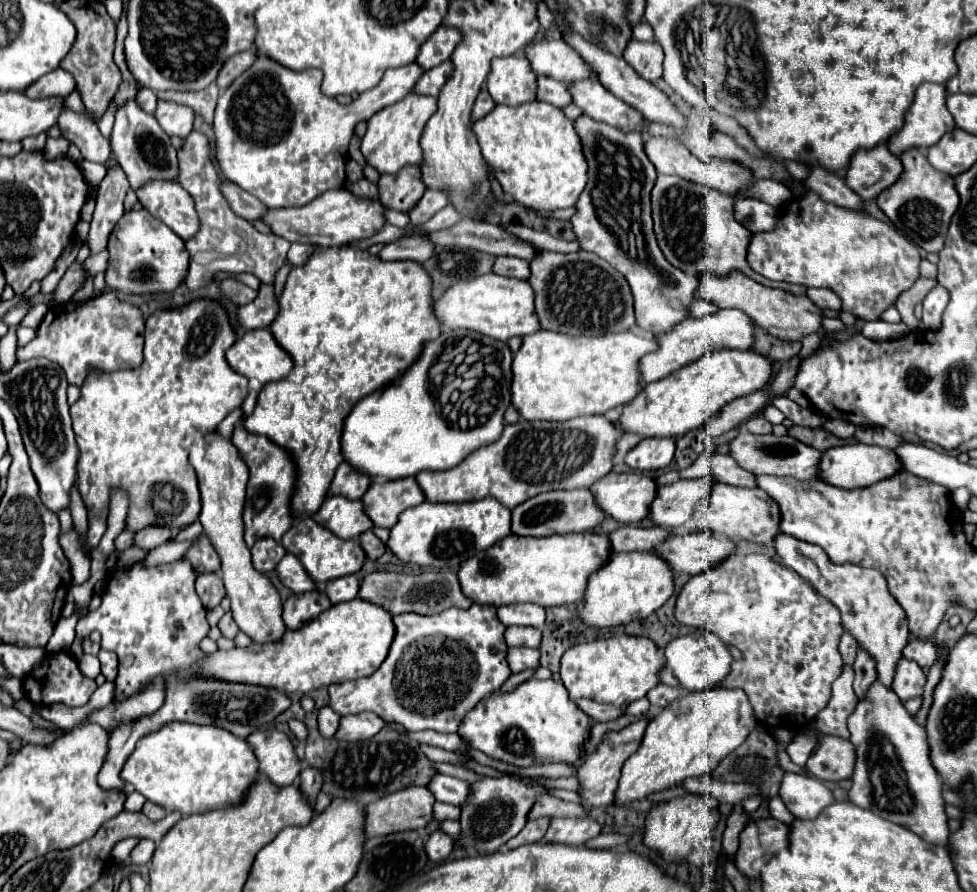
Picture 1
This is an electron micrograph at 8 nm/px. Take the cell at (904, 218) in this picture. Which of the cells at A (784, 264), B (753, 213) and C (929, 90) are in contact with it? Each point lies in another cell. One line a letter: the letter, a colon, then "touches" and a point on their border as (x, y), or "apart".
A: touches (913, 241)
B: apart
C: touches (911, 148)

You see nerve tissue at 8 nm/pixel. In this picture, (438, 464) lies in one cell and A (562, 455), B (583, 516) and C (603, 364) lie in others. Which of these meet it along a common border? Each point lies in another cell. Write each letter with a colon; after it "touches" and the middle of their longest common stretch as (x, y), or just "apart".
A: touches (465, 457)
B: apart
C: touches (512, 378)

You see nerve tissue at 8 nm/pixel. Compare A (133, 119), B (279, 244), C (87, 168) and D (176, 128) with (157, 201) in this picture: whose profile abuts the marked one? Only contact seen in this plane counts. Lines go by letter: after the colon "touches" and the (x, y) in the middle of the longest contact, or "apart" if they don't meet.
A: touches (153, 179)
B: touches (194, 208)
C: apart
D: apart

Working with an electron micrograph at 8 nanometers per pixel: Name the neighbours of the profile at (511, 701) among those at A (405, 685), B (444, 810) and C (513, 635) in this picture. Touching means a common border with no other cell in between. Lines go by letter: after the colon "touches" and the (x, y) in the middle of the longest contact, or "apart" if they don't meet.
A: touches (474, 706)
B: apart
C: apart

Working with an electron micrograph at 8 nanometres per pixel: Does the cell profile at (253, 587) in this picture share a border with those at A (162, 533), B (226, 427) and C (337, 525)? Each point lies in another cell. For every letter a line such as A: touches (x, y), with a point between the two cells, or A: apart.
A: apart
B: touches (221, 436)
C: apart

